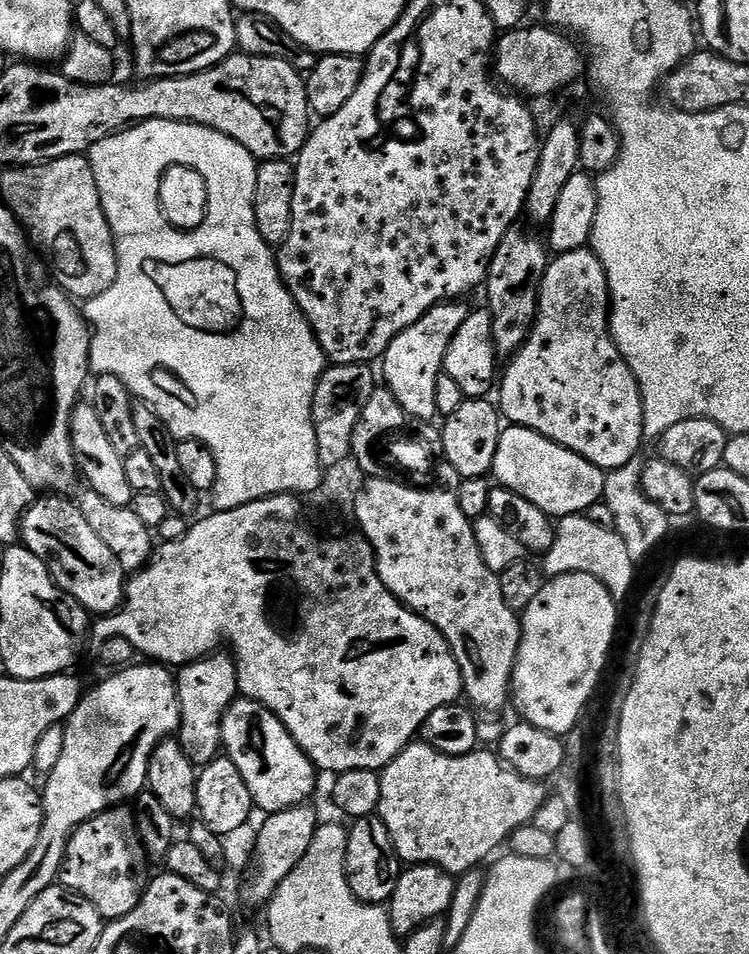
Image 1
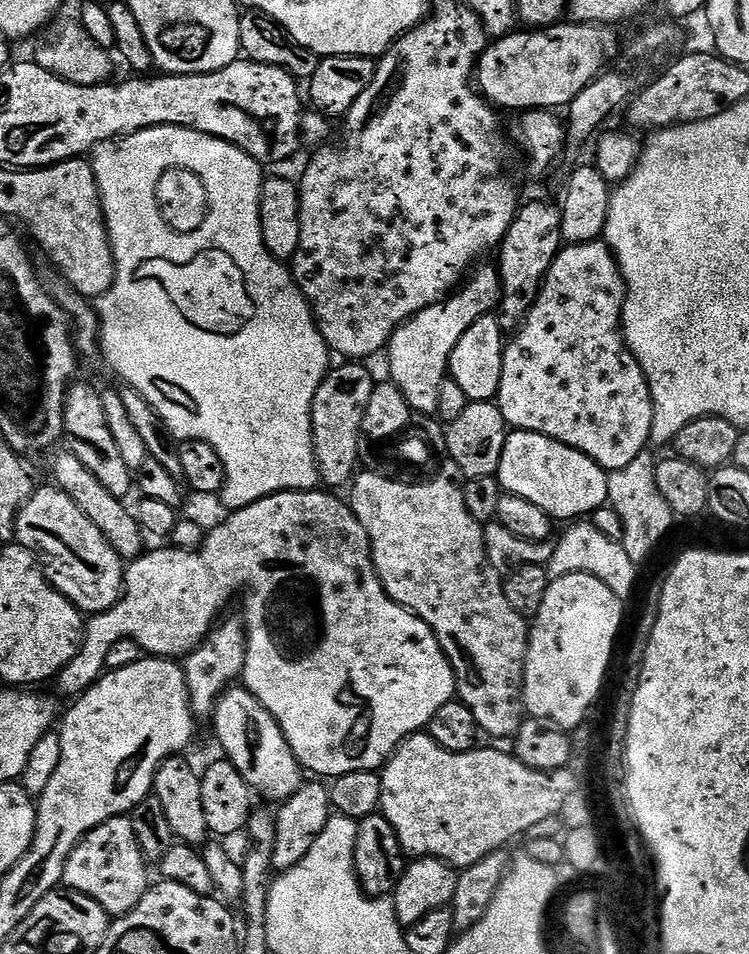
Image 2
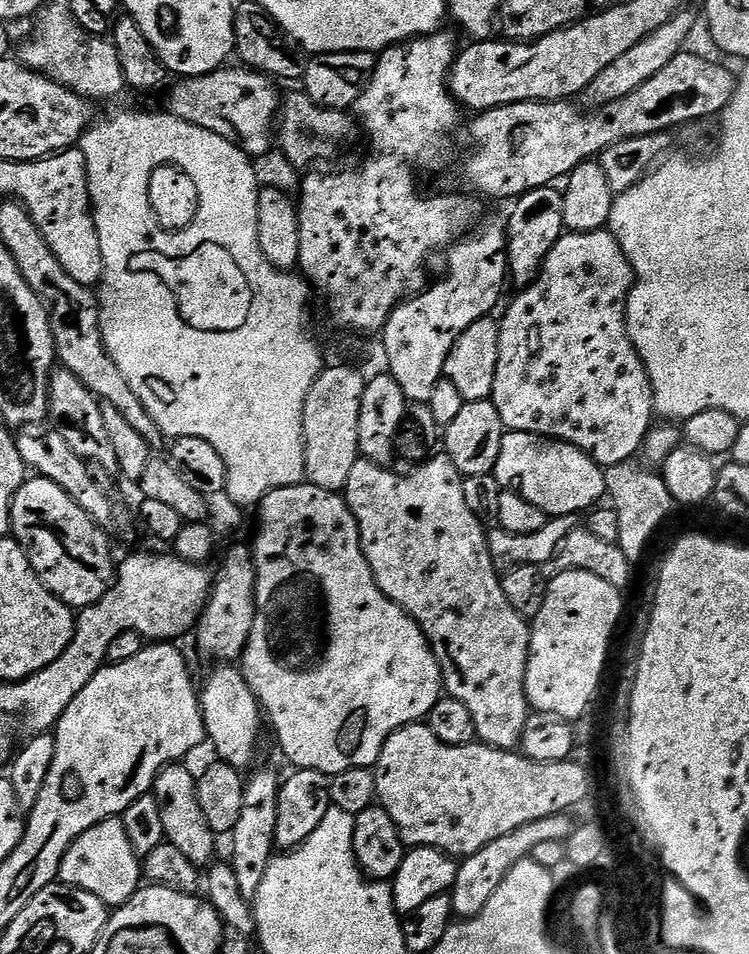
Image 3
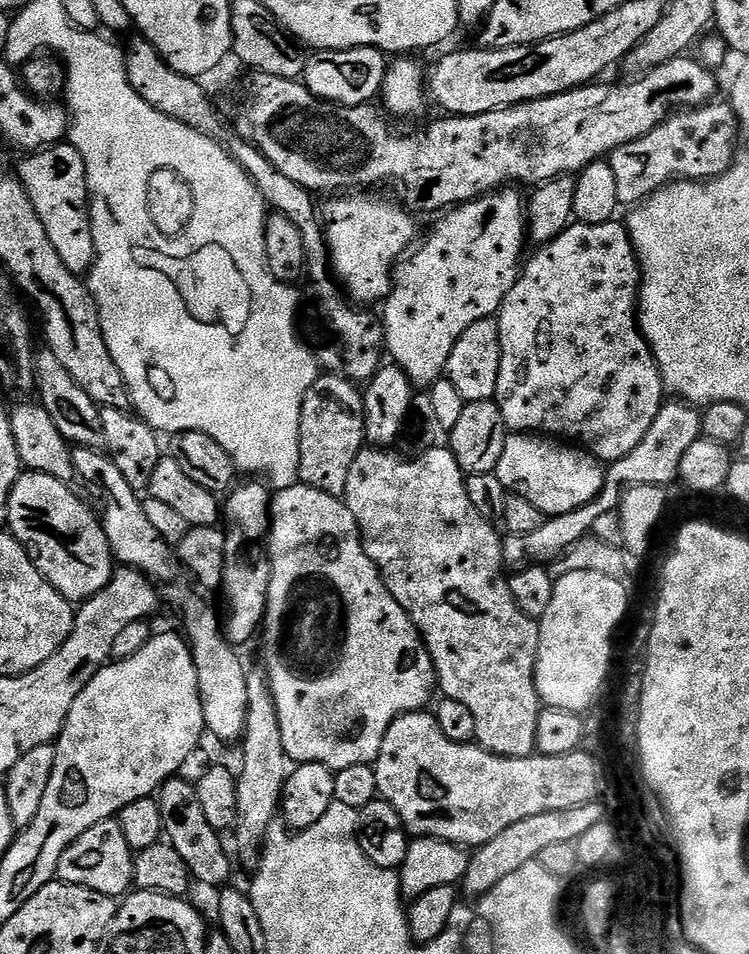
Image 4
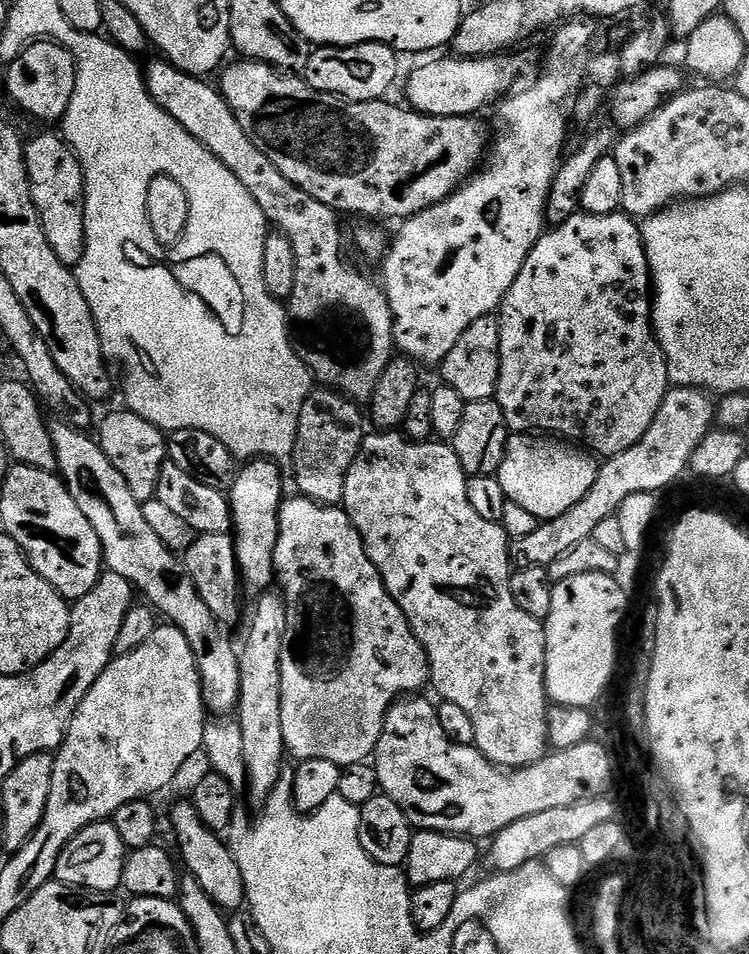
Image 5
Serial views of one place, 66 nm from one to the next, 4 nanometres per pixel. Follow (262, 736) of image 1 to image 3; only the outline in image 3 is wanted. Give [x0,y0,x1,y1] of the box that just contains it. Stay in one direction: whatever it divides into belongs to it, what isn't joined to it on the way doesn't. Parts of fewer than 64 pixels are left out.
[199,666,262,766]

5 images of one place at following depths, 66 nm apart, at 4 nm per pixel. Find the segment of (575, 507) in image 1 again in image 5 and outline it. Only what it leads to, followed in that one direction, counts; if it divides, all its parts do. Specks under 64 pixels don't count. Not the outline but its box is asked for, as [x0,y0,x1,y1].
[498,434,597,522]

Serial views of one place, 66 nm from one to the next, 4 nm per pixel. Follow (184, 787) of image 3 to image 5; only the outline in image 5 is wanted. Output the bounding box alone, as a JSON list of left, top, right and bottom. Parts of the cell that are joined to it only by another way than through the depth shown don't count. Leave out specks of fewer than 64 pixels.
[172,798,248,914]

